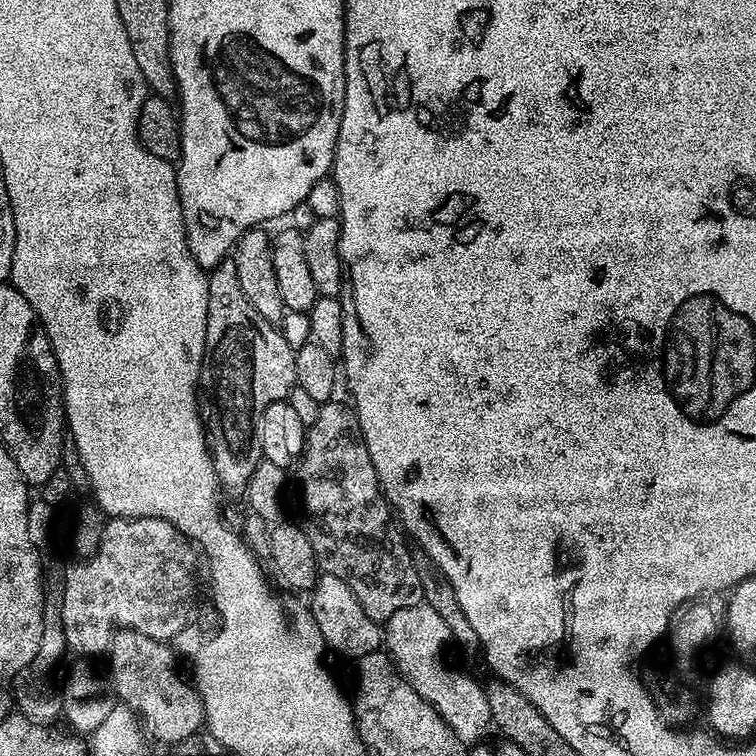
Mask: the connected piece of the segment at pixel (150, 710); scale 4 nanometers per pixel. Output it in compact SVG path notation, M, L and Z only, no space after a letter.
M127 630L117 631L113 635L106 653L106 659L112 663L110 683L119 703L132 711L151 739L153 736L168 746L175 746L205 727L204 703L200 693L195 683L187 679L184 681L176 673L172 656L173 649L167 643Z

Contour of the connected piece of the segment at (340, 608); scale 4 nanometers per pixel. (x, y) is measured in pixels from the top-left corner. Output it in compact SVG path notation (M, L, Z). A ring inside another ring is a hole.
M329 572L317 575L316 585L310 590L312 596L312 620L311 623L320 632L320 639L332 652L337 652L344 660L352 660L358 662L366 654L377 651L382 644L382 628L381 625L375 624L374 621L366 614L366 610L362 610L362 606L358 602L358 598L354 598L354 590L350 590L350 586L346 586L346 582L342 582L342 578L334 578L334 574Z

